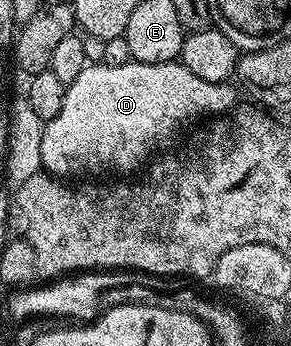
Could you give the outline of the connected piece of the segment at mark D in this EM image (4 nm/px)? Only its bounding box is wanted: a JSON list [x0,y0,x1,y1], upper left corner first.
[41,59,238,179]

